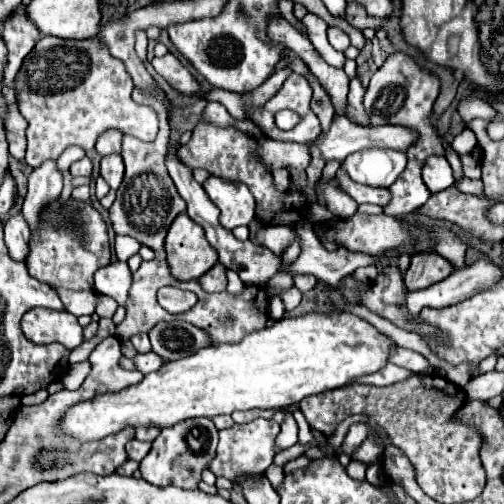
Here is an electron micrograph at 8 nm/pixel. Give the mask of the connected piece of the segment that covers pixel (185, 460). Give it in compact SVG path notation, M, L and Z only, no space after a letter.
M186 420L186 424L176 424L174 428L166 428L152 442L152 450L140 462L142 478L154 486L178 486L184 490L196 490L202 482L200 474L210 466L210 460L216 456L218 446L218 430L212 420Z

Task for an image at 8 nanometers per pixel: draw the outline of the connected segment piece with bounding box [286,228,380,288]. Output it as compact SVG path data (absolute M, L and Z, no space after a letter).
M295 228L296 235L301 239L302 254L286 268L290 276L296 274L312 274L318 280L338 288L340 280L352 274L360 266L378 264L378 256L370 256L364 252L352 252L346 246L338 246L338 250L328 252L322 248L314 228Z

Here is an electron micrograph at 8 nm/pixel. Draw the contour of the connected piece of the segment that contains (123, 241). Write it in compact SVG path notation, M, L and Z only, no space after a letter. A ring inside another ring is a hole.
M116 236L114 250L116 250L118 260L128 260L130 256L134 256L138 252L138 248L140 248L138 240L134 240L130 236Z

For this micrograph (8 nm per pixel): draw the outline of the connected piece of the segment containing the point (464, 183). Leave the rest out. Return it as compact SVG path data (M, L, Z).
M466 176L462 180L458 180L456 188L460 192L468 192L468 194L482 194L482 182L480 180L470 180Z

